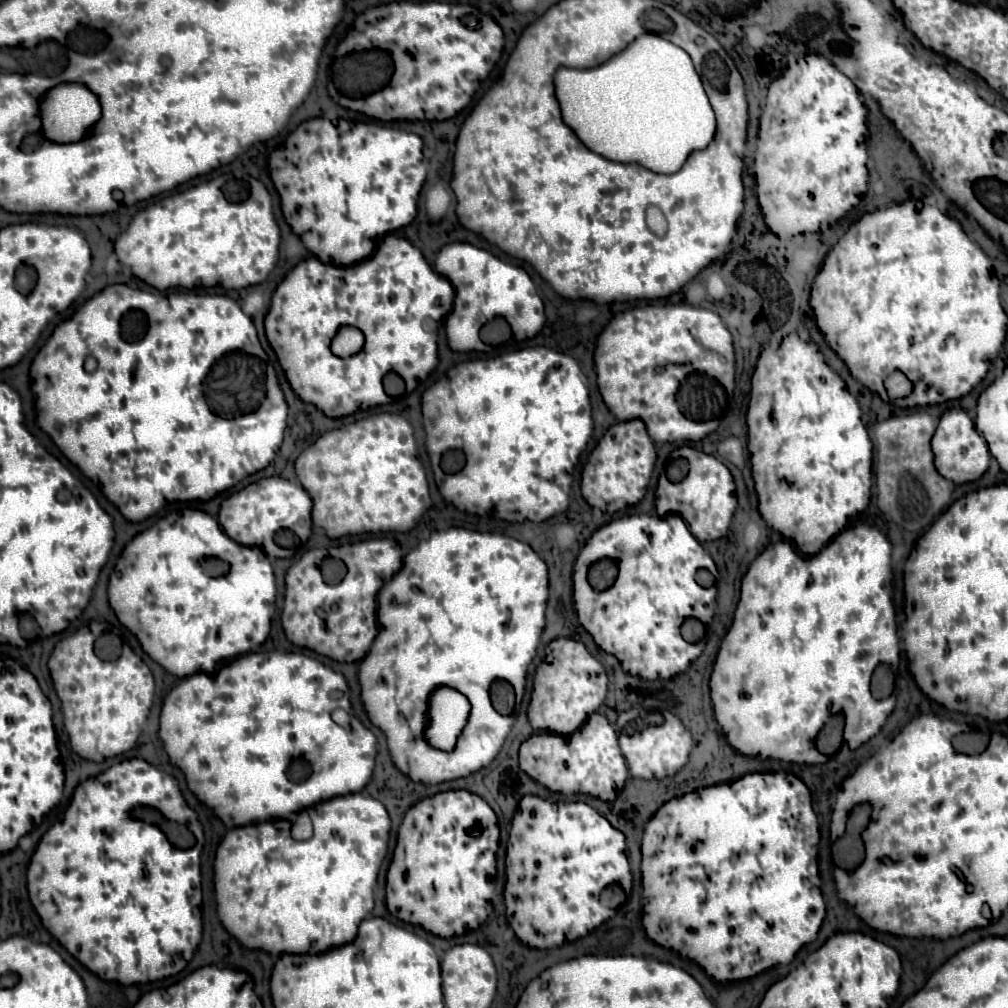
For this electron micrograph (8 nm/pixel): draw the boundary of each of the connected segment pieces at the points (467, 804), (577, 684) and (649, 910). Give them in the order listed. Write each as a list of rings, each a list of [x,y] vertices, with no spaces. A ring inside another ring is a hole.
[[[457,789],[437,793],[413,805],[401,823],[393,861],[387,871],[387,907],[401,921],[415,921],[437,937],[455,937],[477,929],[489,915],[487,907],[493,895],[493,879],[497,873],[499,825],[493,809],[477,795]]]
[[[557,639],[551,643],[551,653],[553,663],[541,663],[535,673],[529,723],[533,731],[567,735],[575,733],[575,729],[579,729],[583,721],[603,705],[607,695],[607,675],[601,663],[579,641]]]
[[[747,773],[733,783],[719,783],[705,789],[697,789],[683,797],[675,797],[667,801],[647,823],[643,835],[643,929],[649,939],[655,943],[677,951],[679,955],[697,961],[715,981],[739,981],[759,975],[769,967],[787,963],[795,957],[795,953],[817,935],[823,917],[825,917],[825,903],[821,891],[821,877],[817,865],[817,845],[819,845],[819,821],[813,809],[811,789],[797,777],[789,773]]]

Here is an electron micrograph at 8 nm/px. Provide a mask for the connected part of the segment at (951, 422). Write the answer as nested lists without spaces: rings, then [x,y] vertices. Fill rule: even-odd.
[[[959,407],[949,409],[949,411],[943,413],[943,417],[941,417],[939,425],[937,425],[937,431],[933,435],[931,447],[933,447],[937,471],[945,479],[949,479],[953,483],[967,483],[967,481],[979,479],[987,471],[987,467],[991,463],[991,453],[989,453],[989,447],[987,447],[985,439],[975,429],[973,419]]]

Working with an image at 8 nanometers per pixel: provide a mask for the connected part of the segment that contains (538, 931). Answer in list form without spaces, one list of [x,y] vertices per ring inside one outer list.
[[[525,795],[521,801],[519,801],[519,809],[513,817],[513,823],[511,823],[511,831],[509,831],[509,845],[507,845],[507,859],[505,859],[505,865],[507,865],[507,883],[505,883],[505,913],[507,913],[507,921],[509,925],[513,927],[517,939],[529,947],[535,947],[535,949],[549,949],[549,947],[559,947],[567,941],[575,941],[579,937],[585,937],[589,931],[593,931],[595,927],[599,927],[605,919],[610,919],[616,912],[613,910],[607,910],[601,905],[601,891],[611,885],[611,883],[619,883],[625,891],[631,889],[631,883],[633,883],[633,877],[631,877],[631,867],[629,867],[629,861],[627,861],[627,845],[625,845],[625,835],[611,827],[611,823],[601,815],[597,813],[593,807],[589,807],[587,803],[551,803],[551,801],[545,801],[541,797],[535,797],[535,795]]]

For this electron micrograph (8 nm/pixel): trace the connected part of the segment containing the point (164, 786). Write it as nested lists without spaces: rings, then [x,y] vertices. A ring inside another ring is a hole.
[[[127,759],[83,781],[75,789],[63,821],[57,821],[41,837],[27,871],[31,903],[49,933],[61,939],[61,945],[75,953],[89,971],[133,985],[145,983],[145,969],[147,963],[153,965],[153,959],[157,971],[165,969],[167,973],[179,973],[191,961],[203,933],[200,855],[205,836],[198,820],[190,822],[190,829],[167,820],[177,821],[177,815],[197,815],[185,803],[177,779],[143,759]]]

